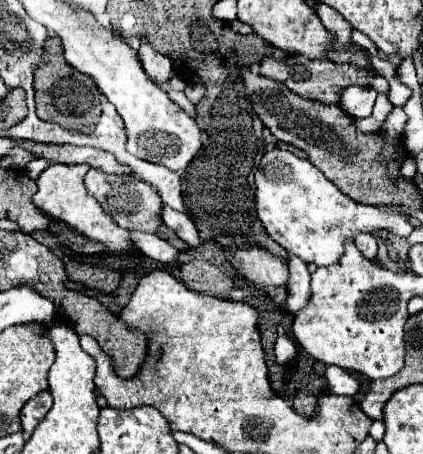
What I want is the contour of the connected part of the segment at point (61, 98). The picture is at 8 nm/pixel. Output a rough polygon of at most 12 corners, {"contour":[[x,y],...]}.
{"contour":[[48,37],[34,71],[40,119],[94,131],[102,95]]}

